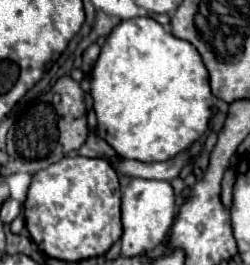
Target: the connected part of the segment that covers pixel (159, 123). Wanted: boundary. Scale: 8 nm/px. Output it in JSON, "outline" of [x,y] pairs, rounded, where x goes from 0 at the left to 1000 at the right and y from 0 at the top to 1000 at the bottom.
{"outline":[[[536,64],[448,109],[360,275],[360,321],[392,442],[392,509],[496,600],[672,608],[720,570],[744,570],[832,487],[848,351],[808,215],[768,162],[696,140],[608,64]]]}

